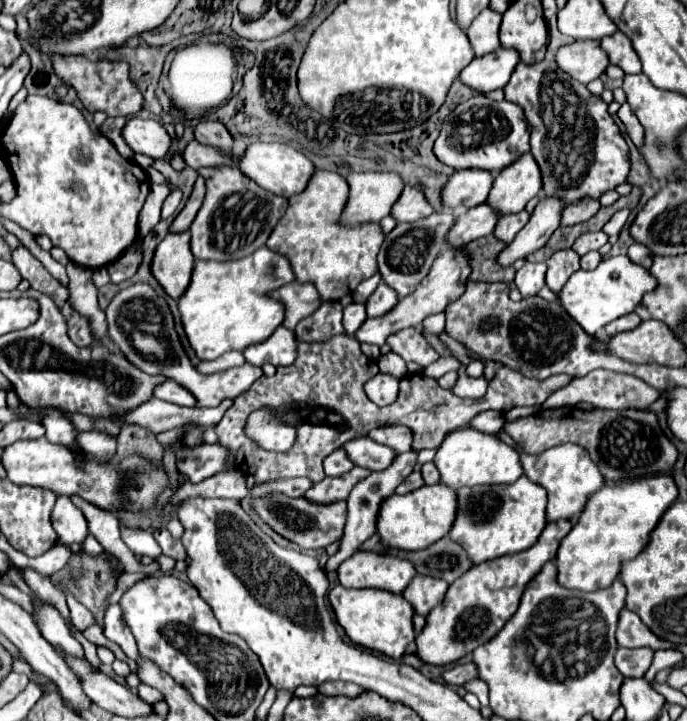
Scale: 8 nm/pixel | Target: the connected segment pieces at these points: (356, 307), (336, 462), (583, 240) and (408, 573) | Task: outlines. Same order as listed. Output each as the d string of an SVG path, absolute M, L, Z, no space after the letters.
M349 304L345 310L343 310L343 326L345 326L345 334L353 336L353 332L359 330L359 326L365 322L365 306L363 304Z
M339 448L337 452L331 452L325 460L323 460L323 468L327 476L341 476L345 472L349 472L349 468L353 468L355 464L345 456L345 450Z
M585 232L581 234L575 244L571 246L577 254L587 254L591 250L599 250L603 244L607 242L607 234L605 232Z
M361 550L345 560L337 574L339 582L347 588L381 588L401 594L417 570L409 560Z

